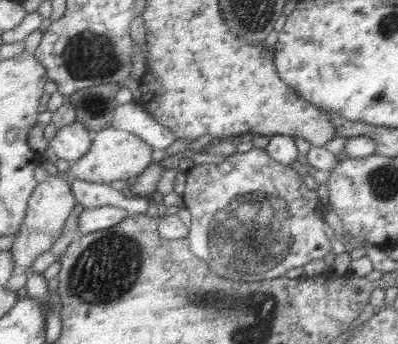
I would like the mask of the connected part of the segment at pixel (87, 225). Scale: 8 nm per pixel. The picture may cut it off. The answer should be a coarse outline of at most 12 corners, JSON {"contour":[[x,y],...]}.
{"contour":[[112,205],[86,208],[81,233],[113,228],[132,214]]}

